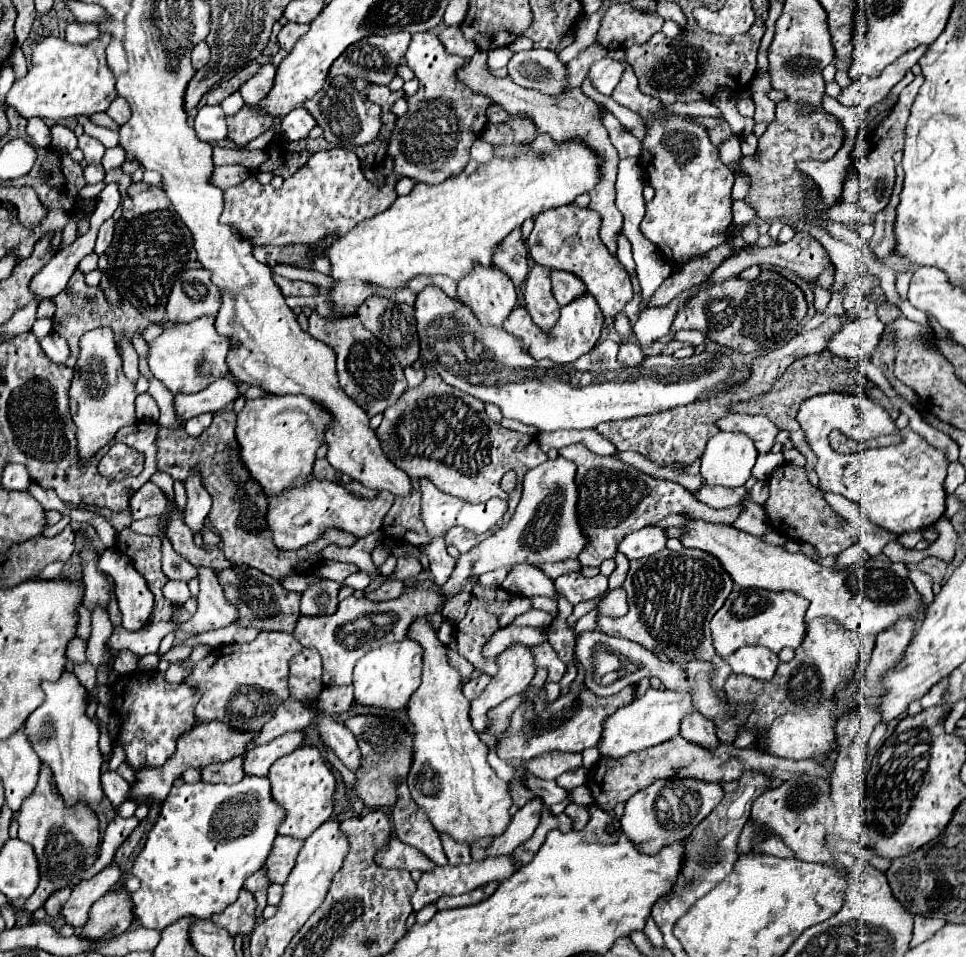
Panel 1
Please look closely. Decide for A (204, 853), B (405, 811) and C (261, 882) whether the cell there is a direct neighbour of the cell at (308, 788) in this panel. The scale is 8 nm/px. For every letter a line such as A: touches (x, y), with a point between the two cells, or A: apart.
A: touches (278, 802)
B: apart
C: apart

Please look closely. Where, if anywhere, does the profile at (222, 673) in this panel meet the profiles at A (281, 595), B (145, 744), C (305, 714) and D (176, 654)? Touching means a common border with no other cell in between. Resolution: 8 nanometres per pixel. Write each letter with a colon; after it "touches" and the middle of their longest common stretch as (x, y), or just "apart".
A: touches (276, 630)
B: touches (197, 702)
C: touches (272, 717)
D: touches (180, 659)

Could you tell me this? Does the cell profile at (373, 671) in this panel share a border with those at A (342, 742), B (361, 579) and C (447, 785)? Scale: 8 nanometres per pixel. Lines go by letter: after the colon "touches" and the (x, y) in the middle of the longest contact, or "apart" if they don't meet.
A: apart
B: apart
C: touches (422, 666)

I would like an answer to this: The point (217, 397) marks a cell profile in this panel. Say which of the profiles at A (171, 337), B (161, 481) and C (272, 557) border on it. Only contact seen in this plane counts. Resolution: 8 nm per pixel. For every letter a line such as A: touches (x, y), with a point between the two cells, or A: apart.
A: touches (203, 388)
B: apart
C: touches (222, 409)

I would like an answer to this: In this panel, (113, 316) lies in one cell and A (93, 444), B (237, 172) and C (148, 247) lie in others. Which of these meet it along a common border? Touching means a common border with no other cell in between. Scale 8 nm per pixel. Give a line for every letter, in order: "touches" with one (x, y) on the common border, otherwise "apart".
A: touches (89, 330)
B: apart
C: touches (138, 309)

